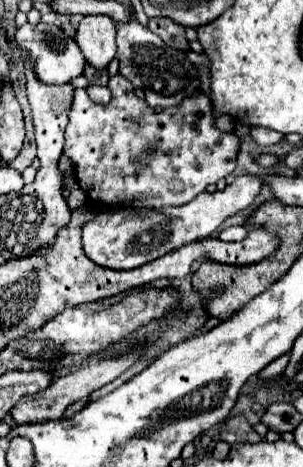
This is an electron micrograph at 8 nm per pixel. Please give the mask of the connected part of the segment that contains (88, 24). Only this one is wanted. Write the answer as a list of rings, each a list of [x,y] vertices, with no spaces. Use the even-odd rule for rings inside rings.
[[[85,16],[77,28],[75,38],[83,50],[85,60],[95,68],[105,68],[115,56],[117,24],[109,16]]]

